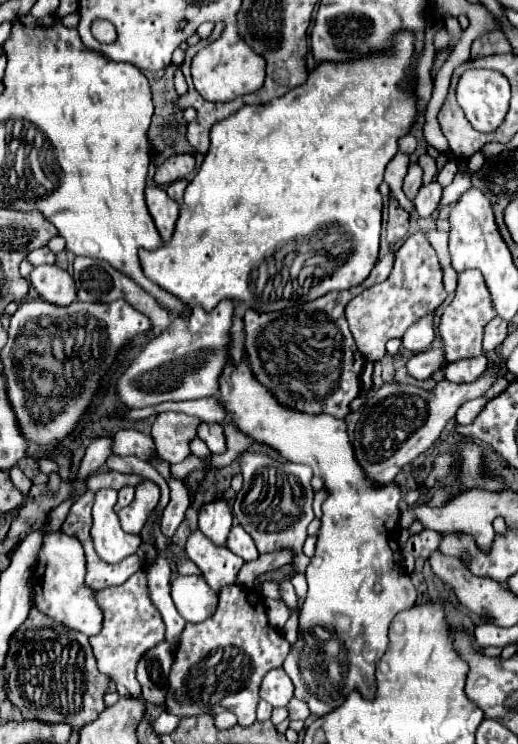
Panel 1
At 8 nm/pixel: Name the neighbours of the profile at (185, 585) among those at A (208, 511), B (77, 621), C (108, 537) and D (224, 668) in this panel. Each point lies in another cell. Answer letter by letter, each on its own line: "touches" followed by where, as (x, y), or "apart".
A: apart
B: apart
C: apart
D: touches (209, 616)

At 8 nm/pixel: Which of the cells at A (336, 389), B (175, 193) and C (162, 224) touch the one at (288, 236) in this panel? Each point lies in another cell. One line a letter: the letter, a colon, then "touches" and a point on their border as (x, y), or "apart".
A: touches (331, 290)
B: touches (183, 192)
C: touches (174, 225)

